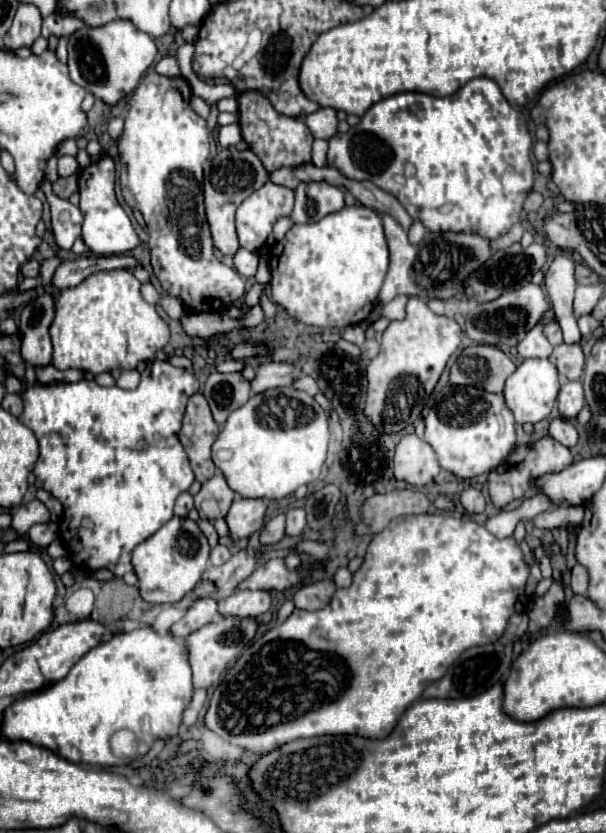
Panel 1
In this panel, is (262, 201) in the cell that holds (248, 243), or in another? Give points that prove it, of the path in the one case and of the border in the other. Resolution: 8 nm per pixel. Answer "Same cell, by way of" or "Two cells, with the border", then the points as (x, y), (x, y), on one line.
Same cell, by way of (259, 240)

